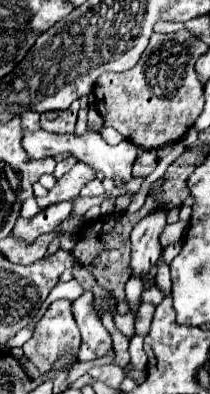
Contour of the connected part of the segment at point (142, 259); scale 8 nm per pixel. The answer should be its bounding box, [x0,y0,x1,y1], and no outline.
[130,210,166,278]

